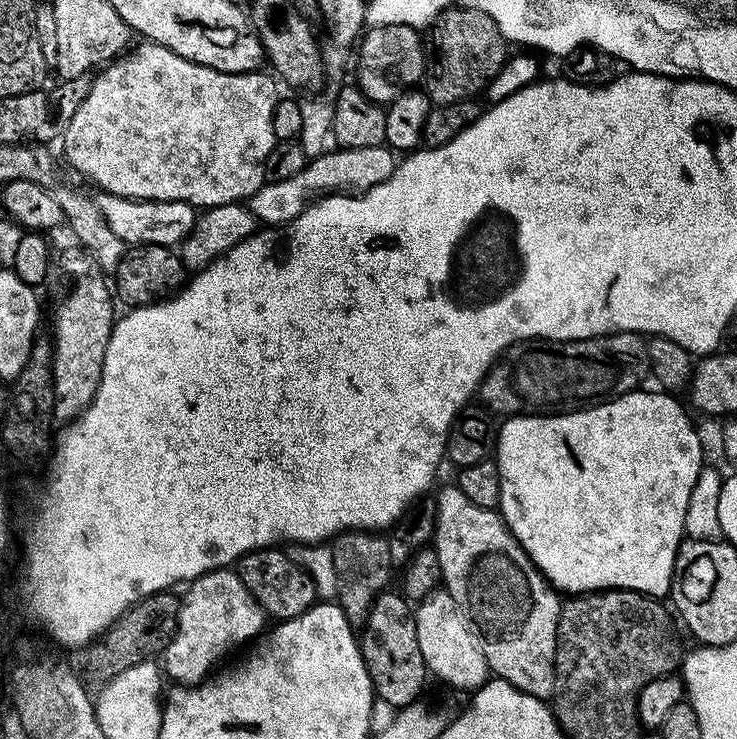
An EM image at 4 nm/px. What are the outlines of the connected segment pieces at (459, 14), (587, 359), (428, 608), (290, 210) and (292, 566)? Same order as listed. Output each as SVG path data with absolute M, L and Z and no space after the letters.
M448 8L436 17L430 31L432 44L430 40L422 88L436 106L479 97L510 57L509 41L498 30L494 18L473 8Z
M613 332L606 336L592 336L589 340L526 340L513 344L493 364L480 384L478 396L485 400L483 403L493 413L501 412L504 418L521 414L579 412L582 408L591 408L637 391L643 385L640 383L649 376L648 345L645 337L635 332Z
M437 590L425 596L415 605L414 615L424 667L433 677L437 676L452 688L465 688L468 694L481 688L490 679L486 654L482 654L474 634L468 630L468 620L447 590Z
M379 144L361 148L337 147L336 152L325 150L320 156L309 159L308 165L294 178L268 180L253 196L249 196L246 207L264 226L287 226L298 214L302 214L310 202L333 194L363 194L374 186L386 182L398 163L393 149Z
M279 547L257 548L254 552L247 552L245 556L241 556L236 561L234 571L242 578L242 586L246 586L246 590L250 590L252 597L260 603L260 609L271 619L273 616L273 621L293 620L294 617L302 615L317 603L318 597L312 575L299 568L288 556L287 551L281 550Z

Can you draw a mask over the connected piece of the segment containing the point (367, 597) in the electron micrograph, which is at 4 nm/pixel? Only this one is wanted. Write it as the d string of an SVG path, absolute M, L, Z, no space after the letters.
M349 530L335 537L330 547L334 554L334 571L338 578L335 603L339 604L348 621L354 626L363 625L380 593L389 587L388 579L394 571L387 535L376 530Z

